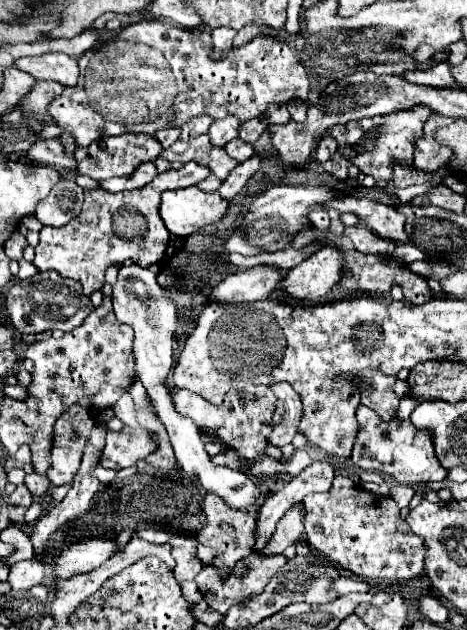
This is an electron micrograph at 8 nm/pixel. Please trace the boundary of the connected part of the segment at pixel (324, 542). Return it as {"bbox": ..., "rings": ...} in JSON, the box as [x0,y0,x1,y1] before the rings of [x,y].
{"bbox":[304,477,424,581],"rings":[[[336,477],[332,489],[326,493],[316,493],[304,499],[304,531],[308,543],[322,551],[330,561],[340,563],[346,571],[364,577],[364,579],[390,579],[390,581],[408,581],[418,577],[424,571],[424,543],[414,535],[408,523],[400,517],[400,507],[392,497],[374,495],[348,477]]]}

